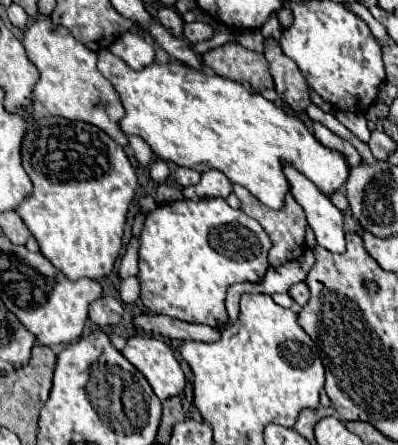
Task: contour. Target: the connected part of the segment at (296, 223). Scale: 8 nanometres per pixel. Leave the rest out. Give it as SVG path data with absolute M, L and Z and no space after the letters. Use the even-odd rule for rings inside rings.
M235 184L233 186L233 192L242 202L242 210L248 214L248 216L254 216L254 220L258 220L262 224L262 228L266 230L266 234L270 236L272 240L272 248L268 252L268 262L272 266L282 266L286 264L288 260L292 260L294 256L300 256L304 252L304 230L306 230L306 216L302 212L302 206L294 200L292 194L286 194L286 200L284 200L284 206L280 210L272 210L268 206L265 206L251 195L244 187ZM242 189L246 191L246 194L242 192Z

